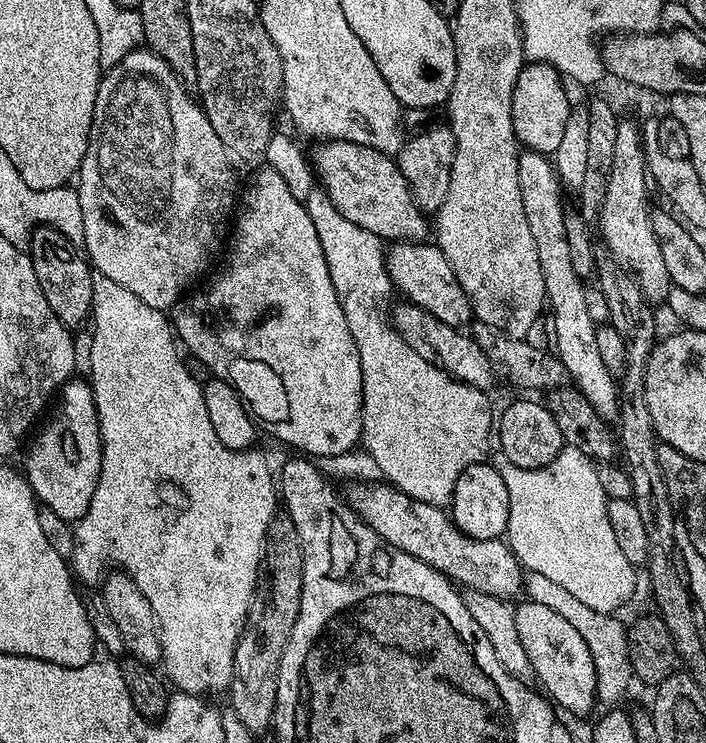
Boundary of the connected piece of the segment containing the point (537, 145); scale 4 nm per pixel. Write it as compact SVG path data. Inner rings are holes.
M528 62L518 74L512 95L512 125L517 141L527 151L554 154L561 145L566 124L574 111L564 84L565 77L548 64Z

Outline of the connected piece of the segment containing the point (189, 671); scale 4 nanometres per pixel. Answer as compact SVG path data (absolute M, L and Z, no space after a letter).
M97 275L92 282L90 324L96 327L96 333L92 336L92 349L88 352L88 368L92 371L90 383L94 394L94 406L98 410L98 426L102 438L102 470L98 474L94 498L90 498L90 510L86 510L84 517L74 524L76 549L72 551L71 567L79 579L81 576L82 579L96 585L101 583L106 570L113 566L127 572L128 577L138 586L138 590L146 594L156 615L164 655L162 668L168 671L167 679L170 684L172 679L171 687L187 692L189 696L199 697L208 694L204 692L220 692L223 688L225 691L232 683L236 643L244 631L244 620L248 617L252 591L256 589L256 571L260 568L260 553L264 551L268 522L278 512L278 484L274 479L274 472L272 476L271 466L266 461L260 460L256 450L235 452L222 446L222 442L218 442L218 434L214 434L214 426L210 426L209 397L204 397L203 390L196 388L196 380L188 373L187 366L180 364L181 349L178 347L171 319L161 309L146 306L142 298L138 298L138 294L130 294L126 286L118 286L118 282Z

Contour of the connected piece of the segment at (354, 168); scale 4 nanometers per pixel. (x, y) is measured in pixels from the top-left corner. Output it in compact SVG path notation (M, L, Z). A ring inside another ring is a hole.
M329 140L315 145L316 153L310 156L315 179L319 187L334 202L334 210L342 214L354 226L370 230L370 234L379 236L385 242L424 242L430 236L430 220L414 202L410 186L402 174L399 163L389 153L379 152L361 144L351 144L345 140Z

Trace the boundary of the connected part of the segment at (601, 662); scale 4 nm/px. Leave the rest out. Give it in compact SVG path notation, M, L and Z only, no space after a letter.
M528 572L524 581L523 591L527 599L534 602L542 602L550 610L554 610L578 630L578 635L586 641L590 649L590 658L594 658L594 670L596 671L596 702L601 709L612 710L616 704L628 692L628 683L633 683L632 663L630 662L630 650L628 649L628 630L625 621L620 621L619 615L610 612L590 610L586 602L574 598L564 587L558 586L558 582L550 582L543 574Z

